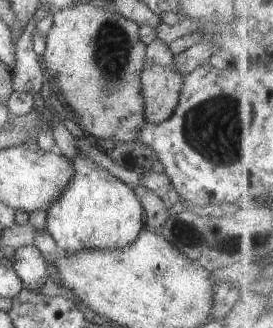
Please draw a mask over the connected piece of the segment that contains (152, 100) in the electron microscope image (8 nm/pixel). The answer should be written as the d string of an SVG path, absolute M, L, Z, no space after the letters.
M154 64L142 70L140 79L146 121L151 124L166 121L179 104L184 76L176 69Z

